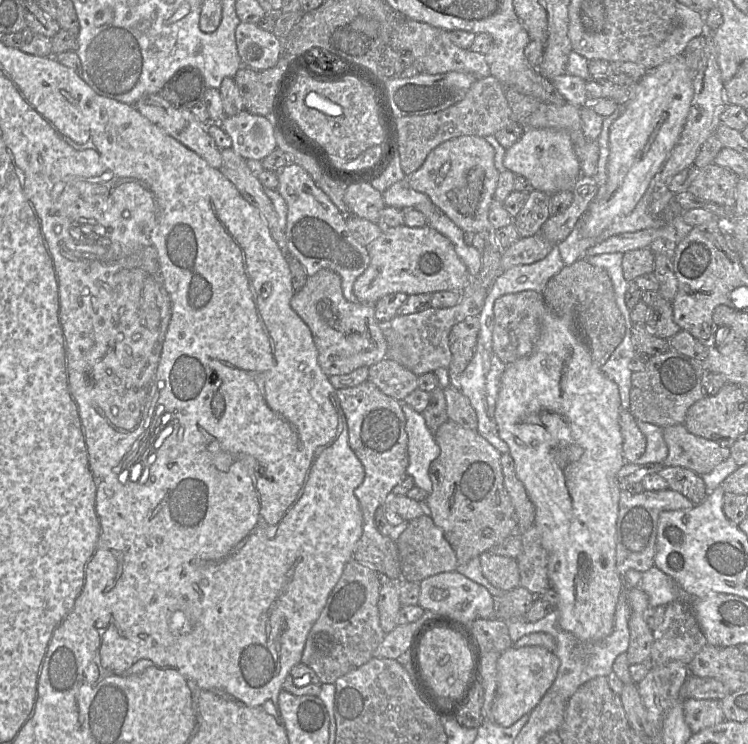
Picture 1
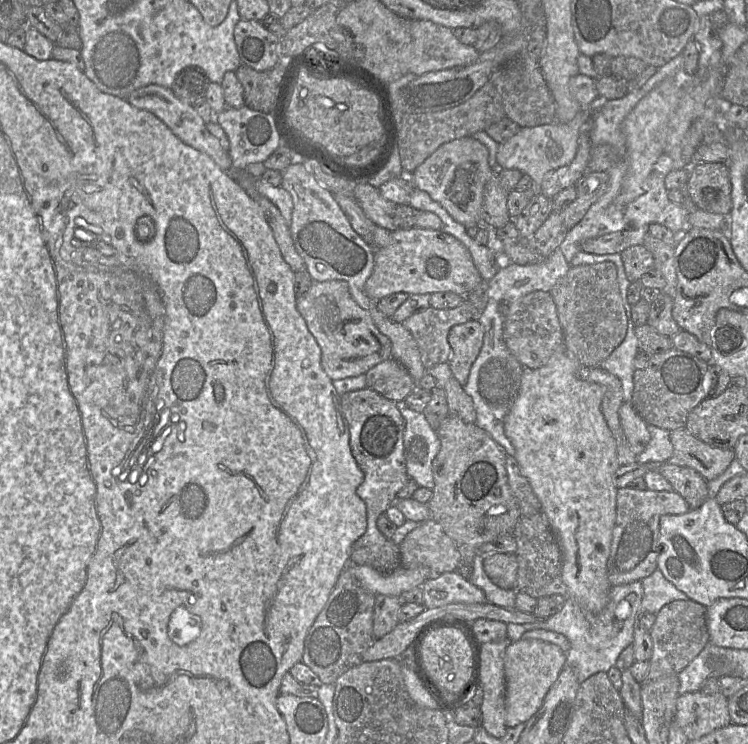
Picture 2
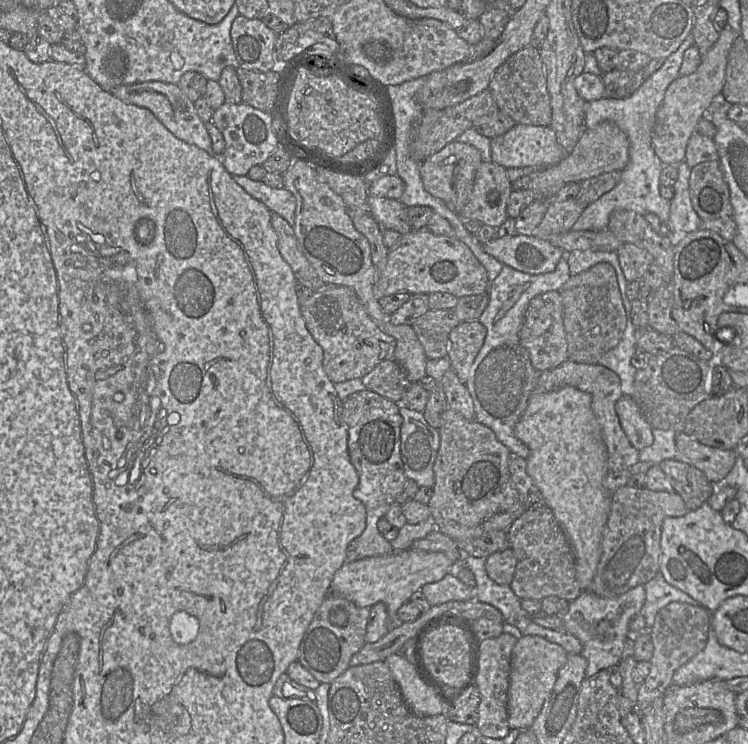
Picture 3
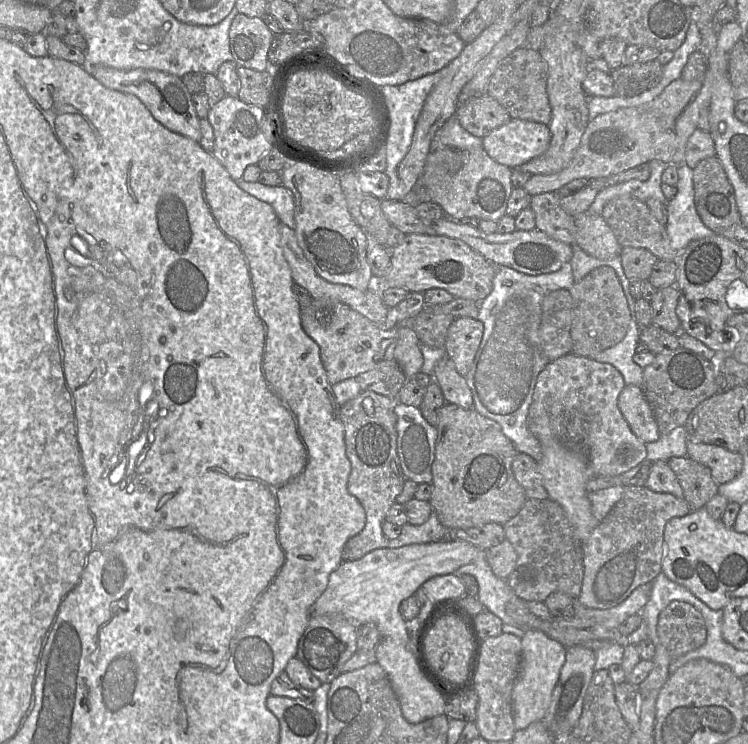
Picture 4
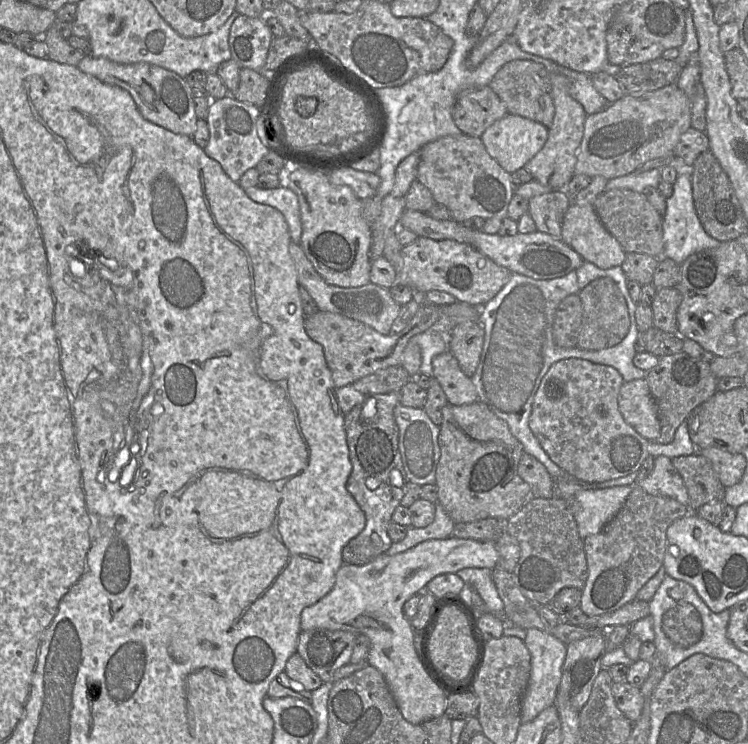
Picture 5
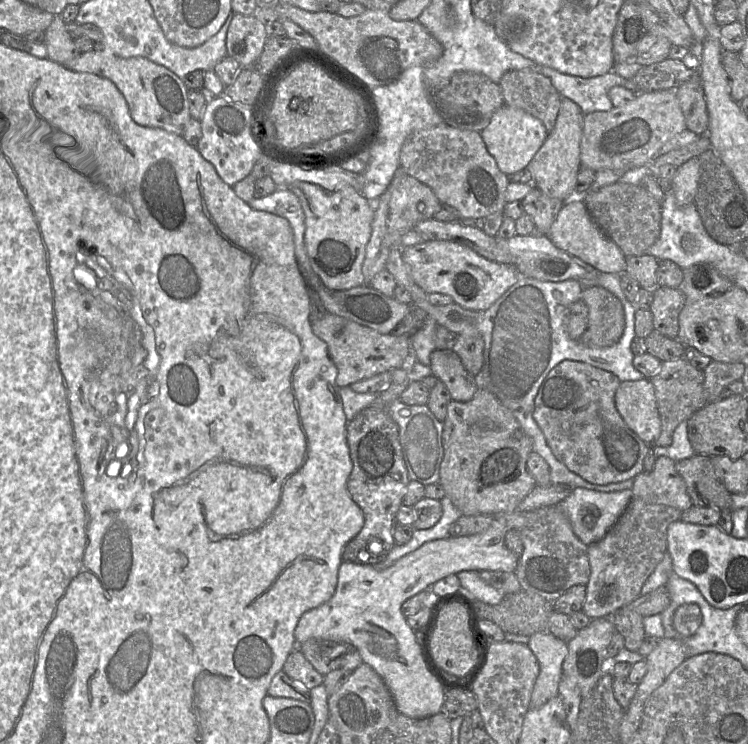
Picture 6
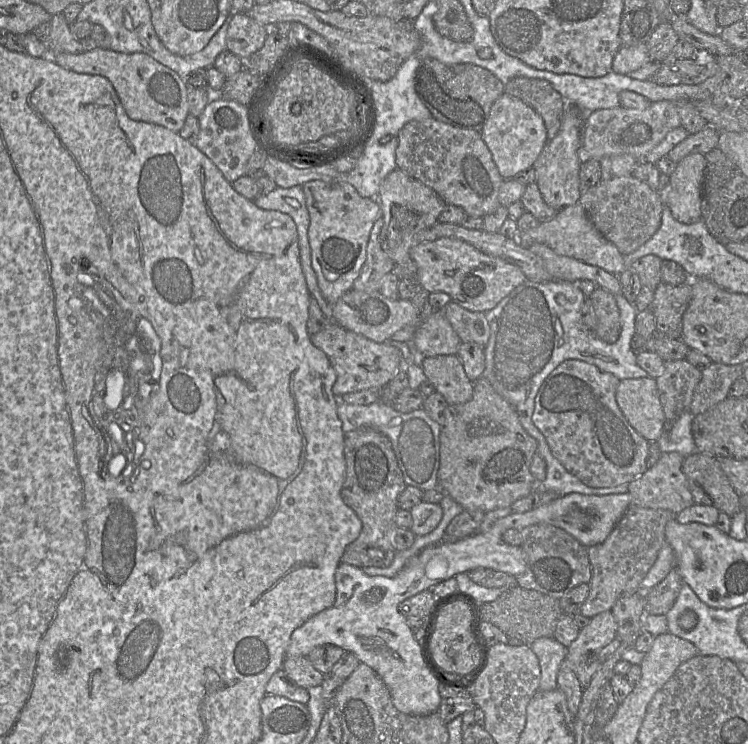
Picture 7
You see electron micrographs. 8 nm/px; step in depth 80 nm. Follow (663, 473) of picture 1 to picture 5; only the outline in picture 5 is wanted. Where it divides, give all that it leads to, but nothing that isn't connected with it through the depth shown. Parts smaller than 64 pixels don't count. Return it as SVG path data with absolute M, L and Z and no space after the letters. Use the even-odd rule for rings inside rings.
M699 452L671 459L682 477L689 497L689 509L697 511L702 505L723 501L725 487L720 483L711 462Z

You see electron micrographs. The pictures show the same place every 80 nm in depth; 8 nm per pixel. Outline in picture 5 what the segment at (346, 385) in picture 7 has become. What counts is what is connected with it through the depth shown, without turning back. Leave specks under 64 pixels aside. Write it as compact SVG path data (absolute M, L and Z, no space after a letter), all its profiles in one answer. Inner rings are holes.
M421 305L408 325L397 334L383 335L360 321L327 311L317 311L306 316L304 327L307 335L322 345L333 383L336 388L341 388L380 369L401 365L402 354L409 340L428 330L441 318L439 306L441 305Z

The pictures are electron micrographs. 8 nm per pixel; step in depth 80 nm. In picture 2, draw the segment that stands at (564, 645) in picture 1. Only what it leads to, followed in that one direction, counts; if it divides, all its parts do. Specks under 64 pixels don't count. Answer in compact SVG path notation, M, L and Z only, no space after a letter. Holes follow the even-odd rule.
M641 580L611 587L608 603L598 613L592 613L583 609L574 598L567 597L564 606L557 613L548 618L533 623L508 623L507 638L509 638L511 642L517 641L521 639L522 635L526 631L533 629L544 629L563 634L570 642L570 649L565 653L565 665L574 669L577 681L581 684L593 674L598 672L607 673L608 670L615 665L616 660L623 649L633 643L634 628L637 624L637 617L640 612L643 612L641 611L642 596L643 586Z

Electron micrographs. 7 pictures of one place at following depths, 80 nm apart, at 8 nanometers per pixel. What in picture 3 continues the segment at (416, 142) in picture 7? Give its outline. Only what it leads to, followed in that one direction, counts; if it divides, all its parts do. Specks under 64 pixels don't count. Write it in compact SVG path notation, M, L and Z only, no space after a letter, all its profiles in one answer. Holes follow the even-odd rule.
M482 162L474 179L467 204L457 213L463 220L478 220L483 225L500 227L508 218L507 205L512 182L507 170L494 162Z

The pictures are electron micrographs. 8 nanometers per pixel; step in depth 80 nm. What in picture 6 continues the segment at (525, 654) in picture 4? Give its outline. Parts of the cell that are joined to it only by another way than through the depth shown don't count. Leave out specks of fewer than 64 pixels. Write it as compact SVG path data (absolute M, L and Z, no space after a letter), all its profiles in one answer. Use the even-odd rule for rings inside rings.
M549 631L537 632L527 643L539 663L539 675L531 694L529 709L538 708L558 695L562 665L568 653L567 642Z

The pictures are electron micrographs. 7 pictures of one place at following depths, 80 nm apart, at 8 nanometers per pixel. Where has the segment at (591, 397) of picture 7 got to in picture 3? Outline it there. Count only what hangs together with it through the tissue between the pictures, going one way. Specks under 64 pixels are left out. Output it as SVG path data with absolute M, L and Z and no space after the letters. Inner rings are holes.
M567 359L558 367L539 373L535 392L556 391L565 386L572 386L591 395L591 408L600 425L602 439L607 449L609 471L626 470L635 465L639 461L639 451L627 438L615 410L616 402L623 395L619 376L600 364L583 364Z

